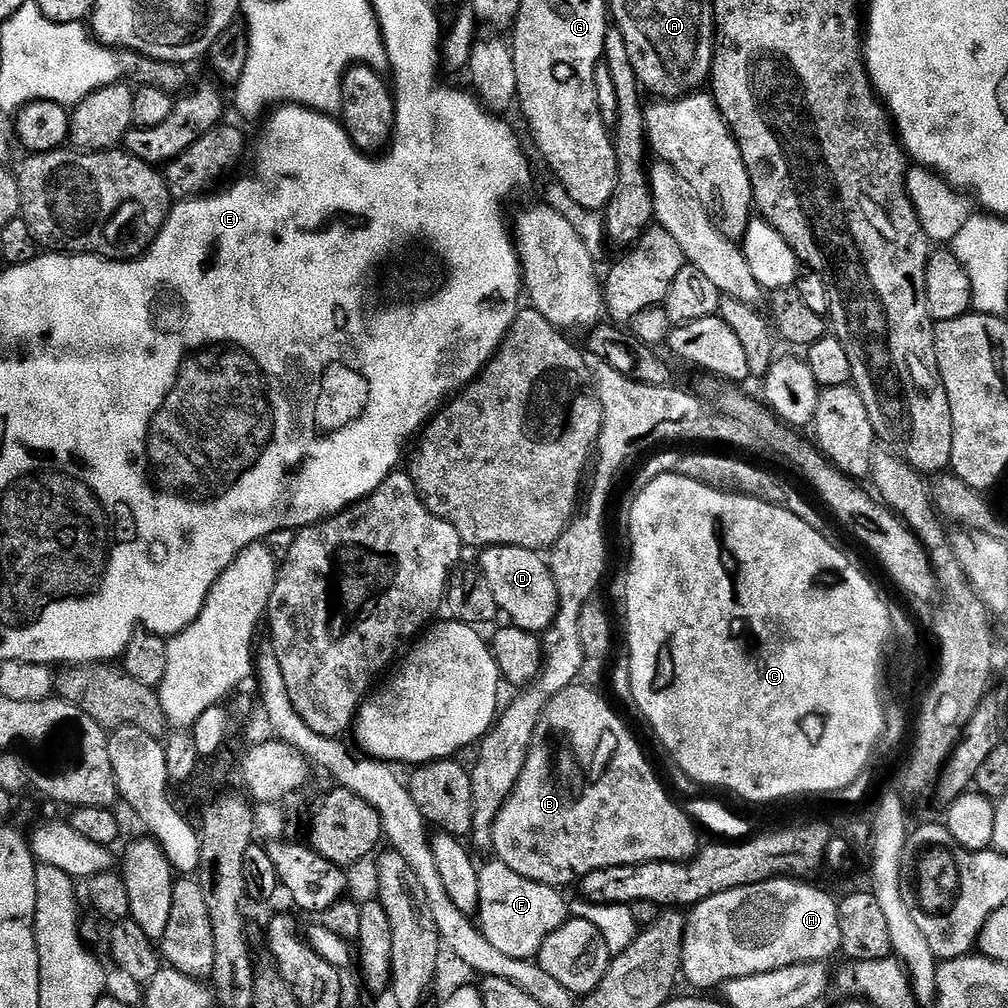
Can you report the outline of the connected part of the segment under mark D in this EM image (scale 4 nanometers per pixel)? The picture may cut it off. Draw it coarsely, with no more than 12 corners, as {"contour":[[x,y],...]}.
{"contour":[[485,547],[478,566],[497,609],[544,634],[559,614],[556,574],[537,549]]}

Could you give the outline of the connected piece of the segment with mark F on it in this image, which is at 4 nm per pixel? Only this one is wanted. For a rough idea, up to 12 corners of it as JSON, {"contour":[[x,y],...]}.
{"contour":[[499,858],[480,868],[478,928],[526,960],[570,918],[559,887]]}

